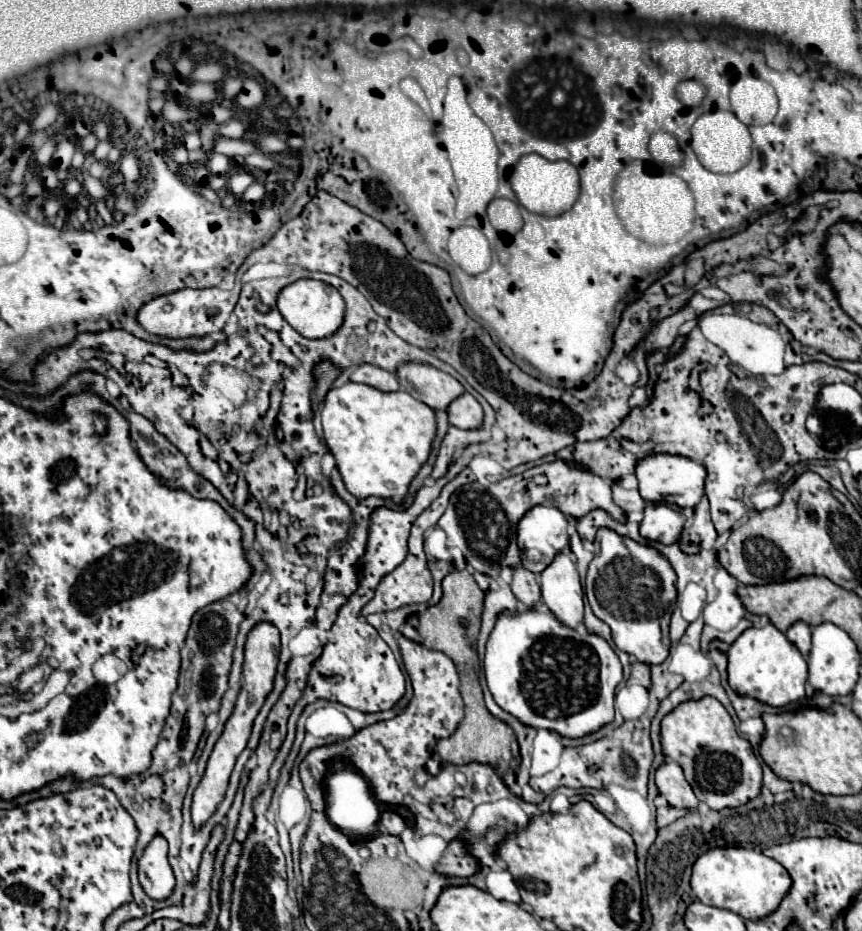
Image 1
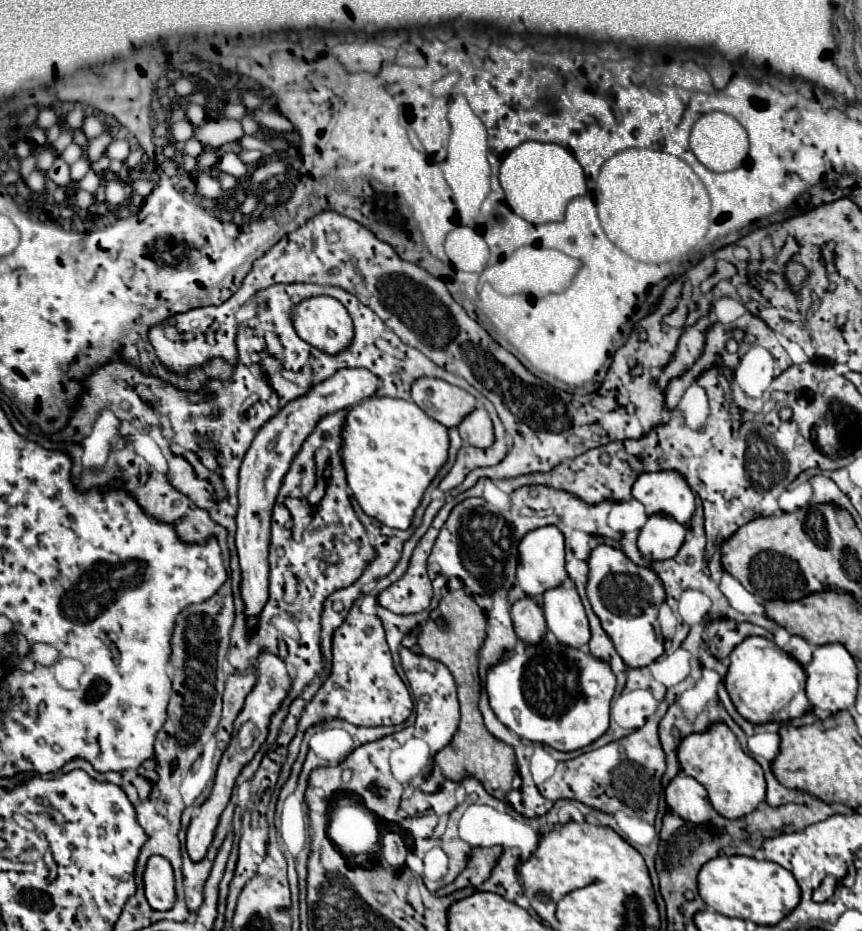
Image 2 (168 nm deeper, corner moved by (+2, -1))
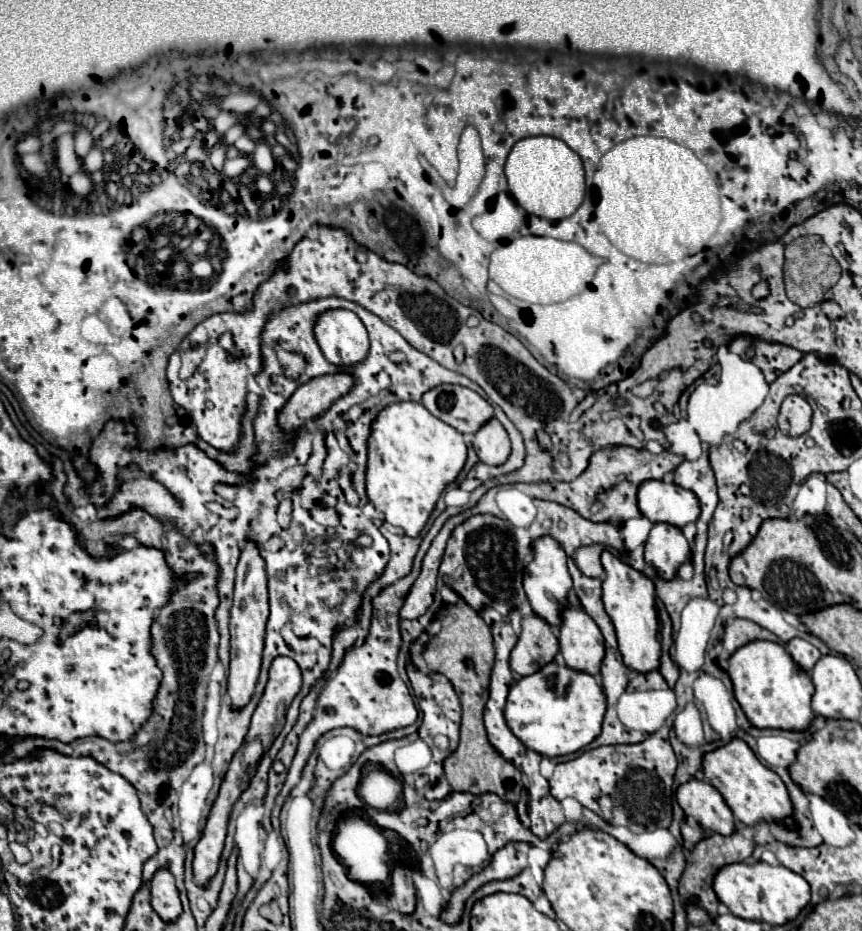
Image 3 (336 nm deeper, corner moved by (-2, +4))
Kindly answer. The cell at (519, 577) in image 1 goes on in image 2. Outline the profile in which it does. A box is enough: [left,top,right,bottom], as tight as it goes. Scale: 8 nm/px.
[511,596,547,646]

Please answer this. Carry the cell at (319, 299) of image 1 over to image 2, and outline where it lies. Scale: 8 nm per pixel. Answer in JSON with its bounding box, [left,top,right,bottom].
[293,296,353,354]

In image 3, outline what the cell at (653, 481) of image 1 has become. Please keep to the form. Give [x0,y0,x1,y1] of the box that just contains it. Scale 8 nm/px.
[637,479,701,527]

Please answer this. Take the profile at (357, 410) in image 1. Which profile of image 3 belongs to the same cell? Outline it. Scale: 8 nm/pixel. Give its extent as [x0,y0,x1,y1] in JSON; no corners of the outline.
[365,401,467,537]

